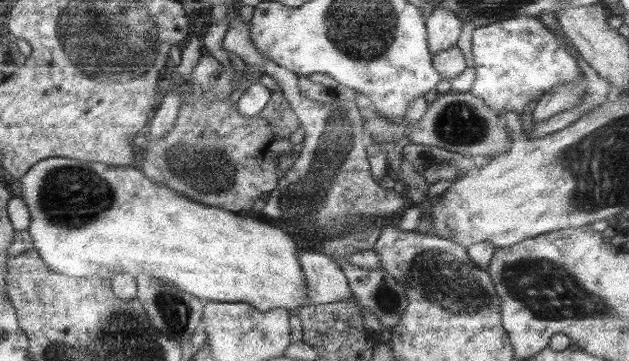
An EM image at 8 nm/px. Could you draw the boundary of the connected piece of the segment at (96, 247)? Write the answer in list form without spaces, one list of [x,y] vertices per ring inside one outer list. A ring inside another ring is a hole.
[[[60,157],[47,158],[36,162],[34,166],[20,179],[21,198],[27,203],[30,212],[30,223],[28,231],[33,242],[34,250],[46,264],[51,272],[63,274],[65,278],[87,278],[99,277],[100,279],[110,279],[114,274],[130,274],[137,278],[140,274],[157,277],[162,281],[175,286],[176,289],[188,292],[203,301],[222,302],[222,303],[247,303],[259,312],[284,308],[290,313],[297,313],[298,310],[311,305],[309,295],[306,291],[306,282],[304,279],[301,265],[298,261],[298,246],[289,236],[289,233],[283,232],[278,227],[257,221],[257,219],[242,218],[235,212],[229,212],[223,208],[215,208],[205,204],[199,204],[186,196],[181,196],[169,188],[163,187],[153,181],[149,181],[141,170],[131,168],[131,166],[105,166],[105,164],[87,164],[87,168],[79,168],[83,162]]]

